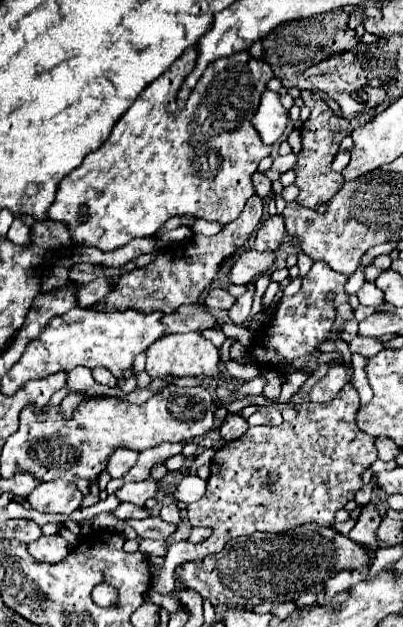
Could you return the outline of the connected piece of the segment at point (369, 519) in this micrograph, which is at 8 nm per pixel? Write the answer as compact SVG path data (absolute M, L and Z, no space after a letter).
M370 502L370 504L366 504L366 506L360 508L360 516L356 520L356 526L350 530L348 536L354 542L358 542L358 544L364 544L364 546L368 546L372 550L378 550L378 544L374 540L374 534L376 534L376 526L378 526L380 520L382 518L380 518L376 506Z

